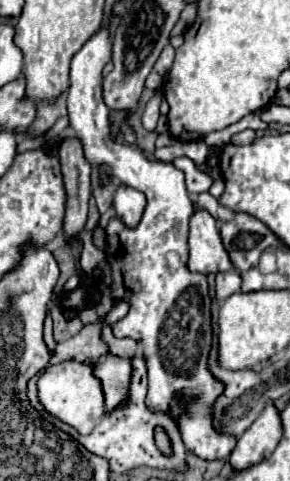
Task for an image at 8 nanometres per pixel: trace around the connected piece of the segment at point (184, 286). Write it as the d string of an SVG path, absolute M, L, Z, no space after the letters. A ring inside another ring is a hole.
M101 27L71 59L67 111L69 123L83 143L85 157L97 165L109 165L115 177L147 197L147 207L135 229L127 229L119 217L113 217L105 227L107 263L111 267L119 265L111 275L111 297L113 301L127 301L131 305L129 313L113 323L111 329L115 337L133 337L143 345L149 377L147 409L171 415L171 405L183 403L185 411L181 415L171 415L171 419L181 431L185 449L209 461L221 457L227 459L237 439L227 433L215 433L215 427L211 425L211 405L215 405L215 397L223 393L225 383L209 371L213 331L207 275L191 273L187 269L187 233L193 203L185 189L185 175L175 169L173 163L153 161L135 147L119 145L109 137L109 109L101 93L103 67L109 61L111 31ZM169 251L175 251L181 257L181 265L175 271L169 269L165 259Z

